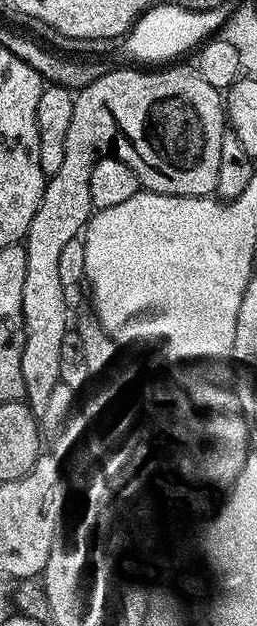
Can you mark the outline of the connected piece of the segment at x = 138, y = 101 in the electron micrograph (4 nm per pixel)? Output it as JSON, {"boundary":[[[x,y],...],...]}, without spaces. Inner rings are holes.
{"boundary":[[[170,65],[165,69],[142,69],[146,71],[114,71],[114,69],[107,70],[106,74],[100,76],[96,81],[92,81],[92,85],[88,85],[84,90],[77,92],[74,96],[74,108],[72,109],[72,121],[68,124],[68,138],[64,140],[64,161],[60,164],[60,170],[58,170],[55,175],[49,176],[46,180],[46,188],[42,194],[42,200],[40,205],[36,209],[36,217],[32,217],[32,225],[28,225],[28,233],[24,240],[24,246],[26,249],[26,260],[28,261],[28,269],[24,273],[24,301],[22,302],[22,324],[24,325],[24,349],[22,350],[22,360],[20,361],[20,369],[24,373],[24,389],[26,390],[25,402],[30,404],[31,411],[35,413],[41,413],[44,409],[44,405],[48,405],[48,397],[52,394],[52,389],[56,389],[56,385],[59,383],[58,378],[60,377],[60,341],[64,341],[64,333],[68,330],[68,323],[66,323],[66,295],[68,295],[68,288],[60,281],[60,272],[59,272],[59,262],[60,262],[60,253],[64,250],[64,245],[68,245],[68,241],[79,238],[80,232],[87,225],[87,220],[92,214],[92,193],[88,193],[88,177],[92,177],[92,169],[96,165],[96,161],[103,157],[113,157],[124,161],[127,163],[131,169],[136,173],[139,184],[145,190],[155,191],[156,193],[164,193],[165,195],[209,195],[213,196],[216,192],[216,177],[220,177],[220,149],[222,148],[222,135],[228,130],[228,120],[226,117],[226,112],[224,110],[224,95],[223,92],[218,91],[212,85],[208,85],[208,81],[204,81],[204,77],[200,77],[200,73],[193,66],[190,67],[174,67],[178,65]]]}

